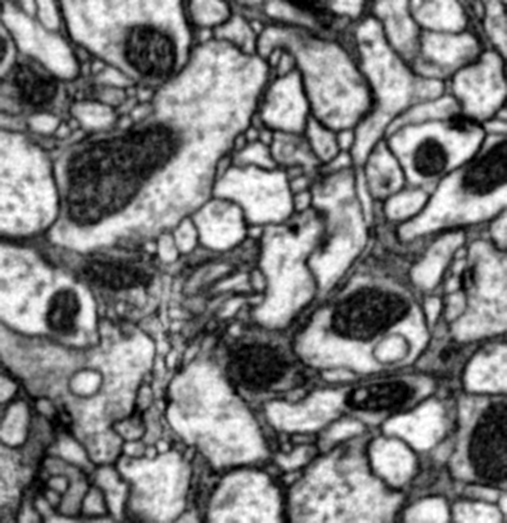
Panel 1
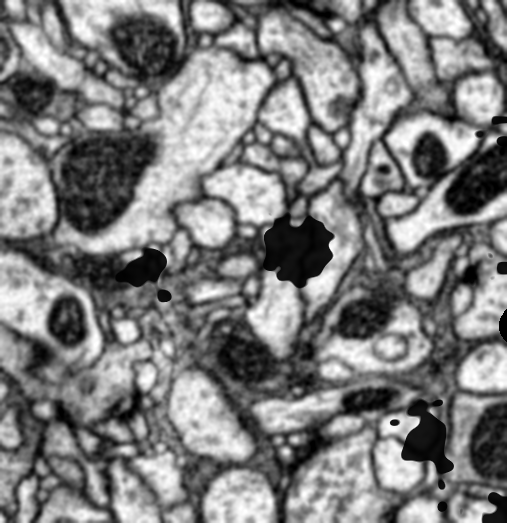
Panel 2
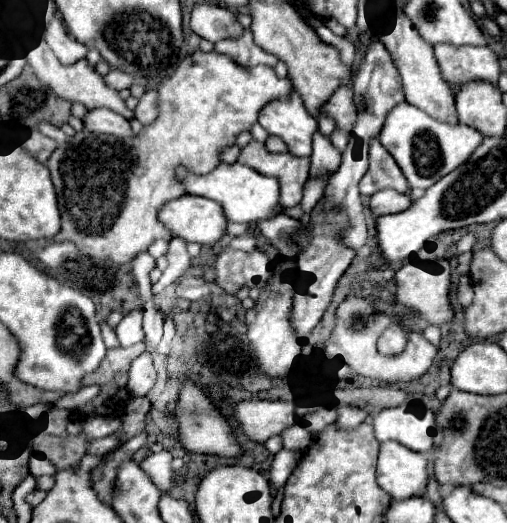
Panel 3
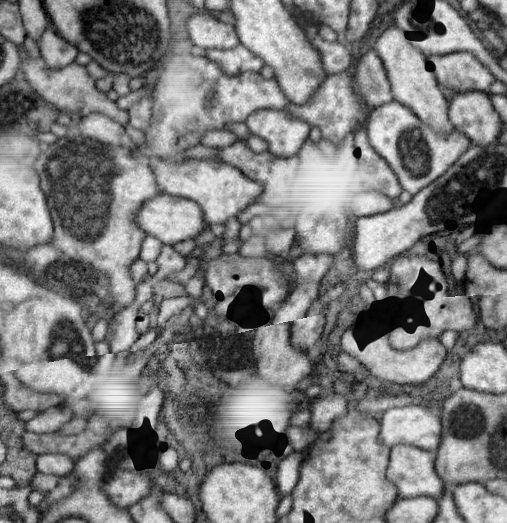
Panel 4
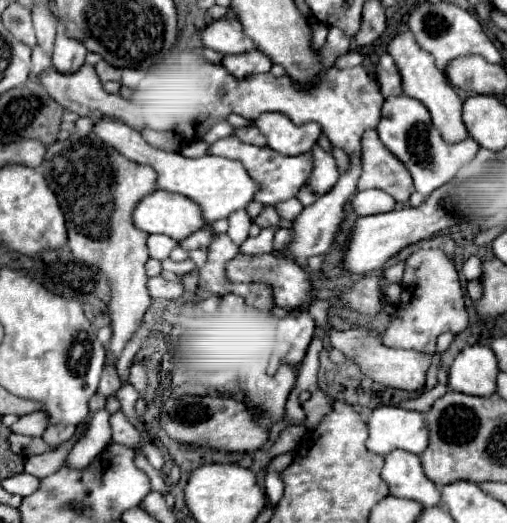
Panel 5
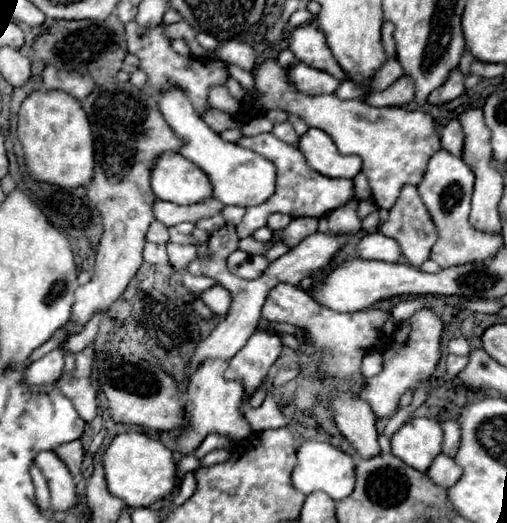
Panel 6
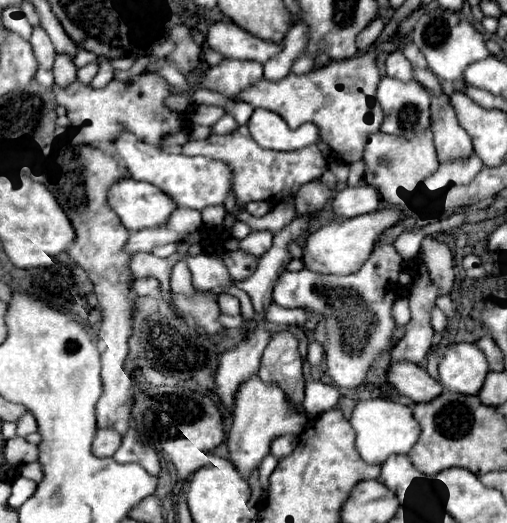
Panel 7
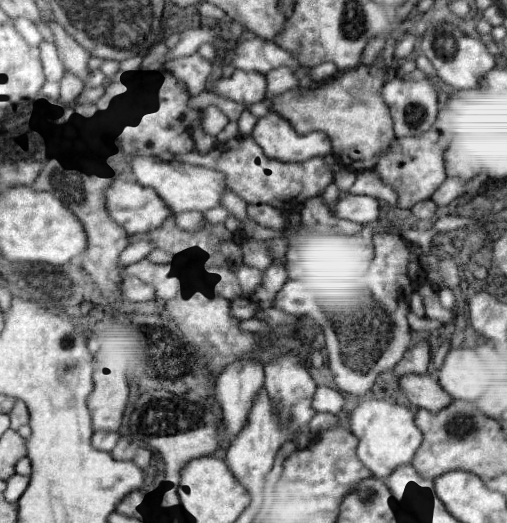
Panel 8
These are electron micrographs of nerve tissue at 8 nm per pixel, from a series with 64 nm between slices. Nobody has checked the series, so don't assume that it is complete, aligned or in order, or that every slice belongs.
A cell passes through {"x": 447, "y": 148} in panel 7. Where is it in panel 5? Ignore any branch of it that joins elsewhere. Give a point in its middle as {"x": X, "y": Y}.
{"x": 422, "y": 81}

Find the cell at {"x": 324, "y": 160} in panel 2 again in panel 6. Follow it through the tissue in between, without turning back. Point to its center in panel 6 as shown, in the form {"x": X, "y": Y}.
{"x": 344, "y": 222}

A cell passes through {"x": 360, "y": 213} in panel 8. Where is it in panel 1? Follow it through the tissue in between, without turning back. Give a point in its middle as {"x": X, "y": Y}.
{"x": 408, "y": 203}

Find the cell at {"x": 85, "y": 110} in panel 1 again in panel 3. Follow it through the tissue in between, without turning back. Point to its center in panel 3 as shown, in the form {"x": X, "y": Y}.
{"x": 98, "y": 121}

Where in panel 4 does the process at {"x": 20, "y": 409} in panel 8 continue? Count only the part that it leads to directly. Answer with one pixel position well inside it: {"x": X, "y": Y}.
{"x": 50, "y": 422}

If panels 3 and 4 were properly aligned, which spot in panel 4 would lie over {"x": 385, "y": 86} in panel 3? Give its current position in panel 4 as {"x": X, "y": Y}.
{"x": 375, "y": 88}

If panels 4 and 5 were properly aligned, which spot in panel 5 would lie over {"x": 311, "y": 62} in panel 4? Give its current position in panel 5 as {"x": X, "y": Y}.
{"x": 321, "y": 60}

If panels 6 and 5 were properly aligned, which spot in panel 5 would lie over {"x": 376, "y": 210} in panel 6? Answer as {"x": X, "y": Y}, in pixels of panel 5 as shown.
{"x": 350, "y": 170}

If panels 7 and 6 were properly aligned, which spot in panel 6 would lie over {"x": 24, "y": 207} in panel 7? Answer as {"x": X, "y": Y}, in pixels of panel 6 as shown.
{"x": 61, "y": 136}

